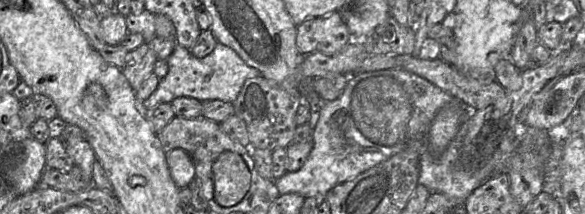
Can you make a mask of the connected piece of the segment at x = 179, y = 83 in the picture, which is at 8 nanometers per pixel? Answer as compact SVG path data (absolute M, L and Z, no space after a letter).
M219 42L214 50L203 58L194 57L189 49L177 44L167 59L167 64L168 73L160 79L157 89L139 103L142 110L161 103L171 103L178 97L191 97L201 102L221 100L233 103L247 79L262 76L256 68L248 66L233 49Z

